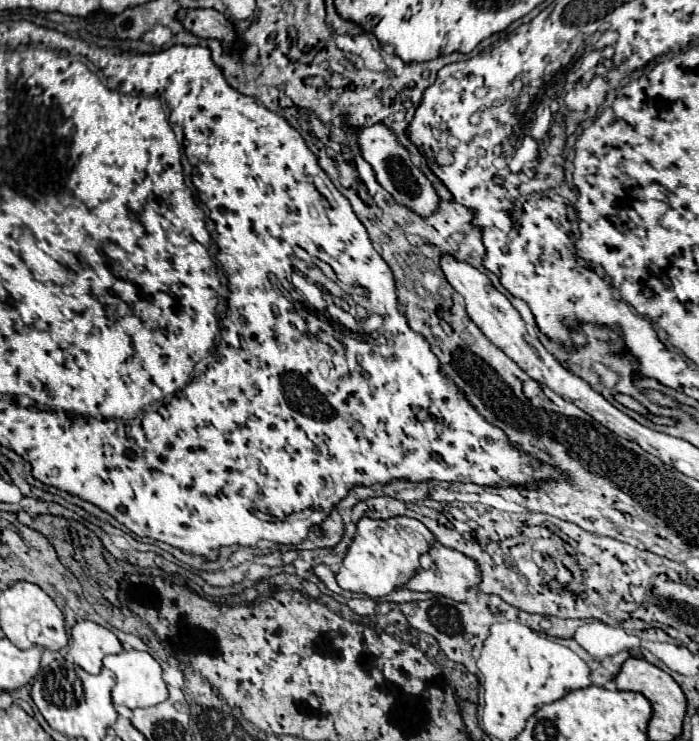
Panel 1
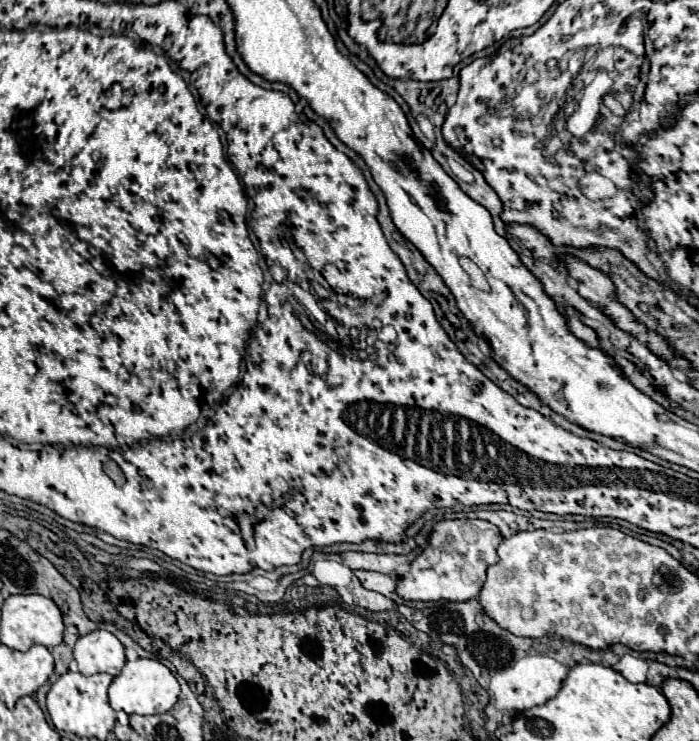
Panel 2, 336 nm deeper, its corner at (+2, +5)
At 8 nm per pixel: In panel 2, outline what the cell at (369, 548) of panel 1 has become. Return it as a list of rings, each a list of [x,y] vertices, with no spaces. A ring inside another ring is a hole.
[[[447,519],[435,525],[429,547],[411,563],[405,577],[397,581],[395,593],[411,601],[471,601],[485,583],[487,567],[497,563],[497,545],[503,541],[497,525],[481,519]]]

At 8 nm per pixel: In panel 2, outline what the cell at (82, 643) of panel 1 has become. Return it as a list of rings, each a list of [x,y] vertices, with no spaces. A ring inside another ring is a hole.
[[[101,629],[79,637],[73,655],[83,675],[119,675],[125,665],[125,647],[113,633]]]

